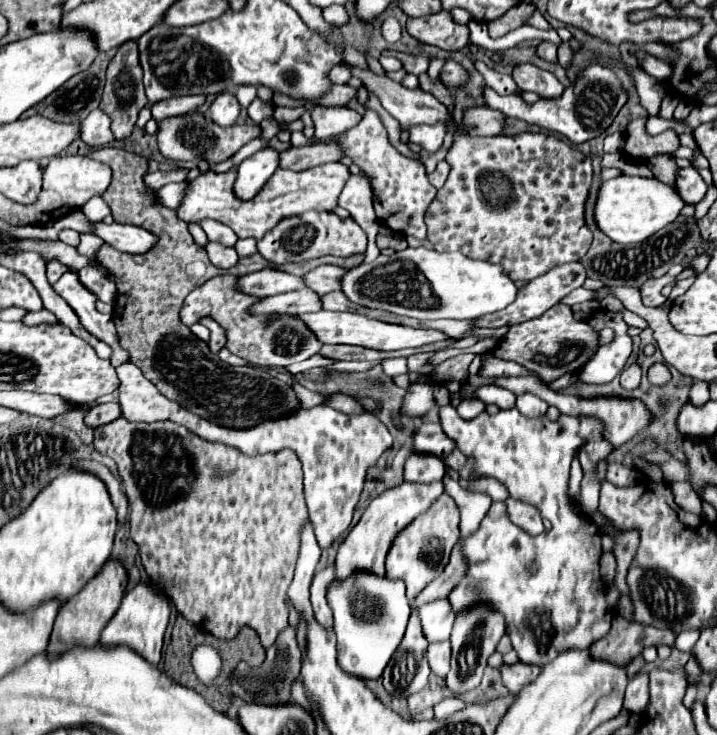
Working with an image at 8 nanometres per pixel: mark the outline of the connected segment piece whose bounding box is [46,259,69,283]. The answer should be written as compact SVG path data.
M54 259L54 261L47 264L46 269L48 280L54 280L55 283L69 268Z

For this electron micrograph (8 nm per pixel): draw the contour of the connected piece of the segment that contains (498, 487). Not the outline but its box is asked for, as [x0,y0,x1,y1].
[468,479,508,501]

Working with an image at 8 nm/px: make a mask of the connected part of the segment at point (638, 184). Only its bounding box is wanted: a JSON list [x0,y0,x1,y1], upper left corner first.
[594,175,684,243]

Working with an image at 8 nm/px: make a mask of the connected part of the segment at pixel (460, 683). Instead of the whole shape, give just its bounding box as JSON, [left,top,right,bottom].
[444,605,504,693]

